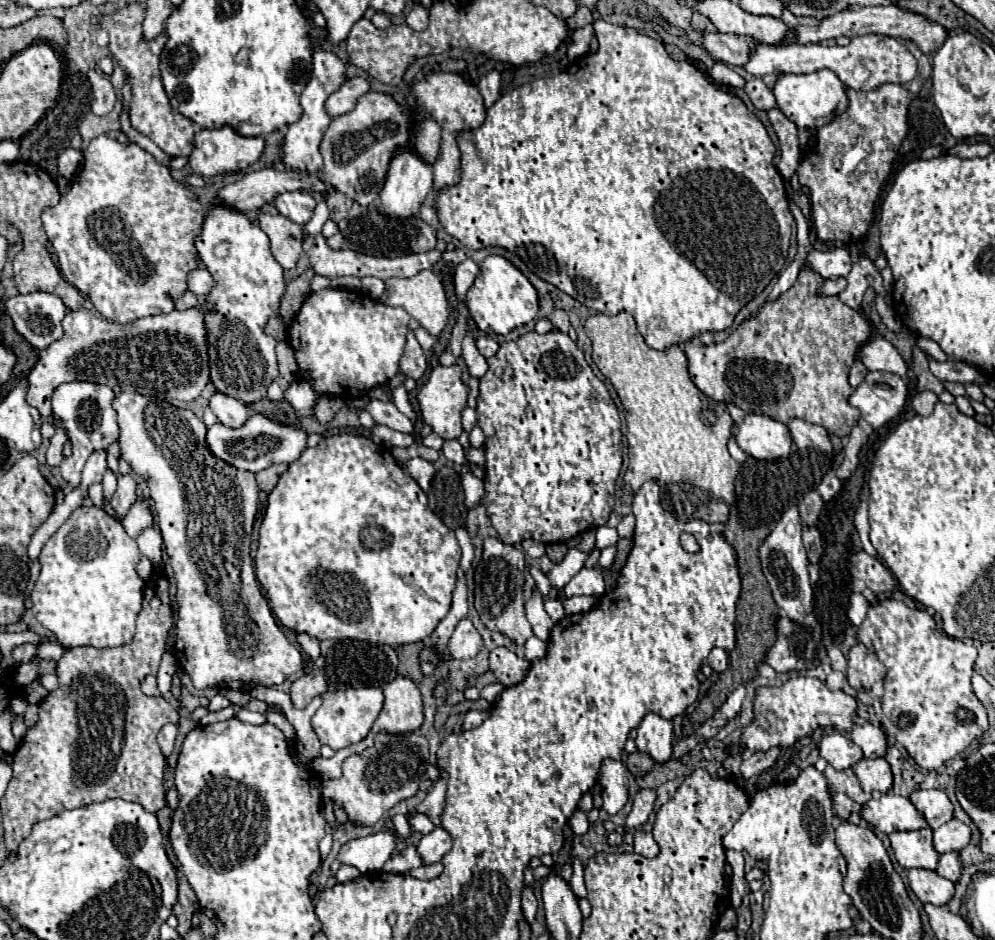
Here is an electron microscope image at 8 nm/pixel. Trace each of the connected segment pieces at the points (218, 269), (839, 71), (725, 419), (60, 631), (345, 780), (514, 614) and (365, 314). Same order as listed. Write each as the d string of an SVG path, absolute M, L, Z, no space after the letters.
M212 206L204 218L202 234L196 238L196 250L206 270L214 278L214 288L204 298L204 324L208 336L208 366L210 366L210 382L214 388L226 396L238 398L244 404L254 404L266 398L266 388L280 378L278 360L276 360L276 344L278 340L264 332L268 320L278 316L280 300L286 292L286 280L282 266L274 260L268 248L268 236L264 236L260 226L254 226L248 216L240 212L232 212L232 208Z
M866 34L850 40L848 46L822 46L822 44L762 44L758 46L750 62L744 66L746 72L754 76L764 74L810 74L822 68L836 72L836 76L848 84L852 90L876 90L882 84L906 84L916 76L916 58L908 52L908 48L890 36Z
M620 312L616 316L594 314L584 324L588 338L592 340L592 360L600 368L600 372L612 382L616 388L628 426L628 470L624 474L624 482L636 492L644 480L656 478L662 488L662 498L666 510L672 512L680 522L688 522L692 518L706 520L710 524L724 524L730 516L730 506L736 498L734 480L738 476L740 464L728 454L728 440L732 436L732 418L728 414L726 404L716 402L704 396L688 374L688 360L680 346L668 348L668 352L658 352L650 348L642 334L636 328L632 314Z
M80 506L72 512L72 516L52 534L52 538L44 544L42 552L40 552L40 562L42 562L42 570L40 570L40 576L34 584L34 592L32 592L32 612L36 616L36 620L46 628L50 630L58 642L64 646L64 648L78 648L78 646L94 646L94 648L106 648L106 646L120 646L120 644L128 644L128 640L132 640L134 636L134 622L136 622L136 616L140 612L140 604L142 604L142 590L144 590L144 580L136 574L136 562L140 558L140 550L138 550L138 544L126 534L126 530L122 528L122 524L112 518L110 514L106 514L102 508L96 508L96 506Z
M380 734L374 740L374 746L366 748L362 754L352 754L342 764L342 776L322 782L322 796L334 800L348 816L354 826L374 826L392 806L400 800L410 798L418 792L418 784L424 778L428 766L428 742L424 736L412 734Z
M484 538L482 562L478 564L474 574L474 582L476 582L474 606L480 614L480 620L490 630L506 634L516 644L524 644L532 636L530 624L524 616L524 596L522 596L524 574L526 574L526 560L518 548L508 546L498 538Z
M332 288L312 292L304 300L298 316L294 318L290 326L290 338L288 338L290 346L294 348L294 358L300 366L298 378L310 382L314 390L320 394L340 396L346 400L364 396L374 386L382 386L390 378L396 376L398 362L404 352L408 324L410 324L410 316L408 312L404 312L404 308L392 308L386 304L378 304L362 292L332 290Z

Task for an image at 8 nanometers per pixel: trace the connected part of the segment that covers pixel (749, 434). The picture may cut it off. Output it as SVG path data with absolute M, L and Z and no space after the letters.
M748 414L736 430L738 446L756 460L778 460L790 454L792 436L786 424L762 414Z

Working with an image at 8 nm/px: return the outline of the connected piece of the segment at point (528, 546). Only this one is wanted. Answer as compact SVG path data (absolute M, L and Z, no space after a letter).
M524 540L521 543L525 554L531 558L539 558L546 553L546 546L541 542L536 542L534 540Z

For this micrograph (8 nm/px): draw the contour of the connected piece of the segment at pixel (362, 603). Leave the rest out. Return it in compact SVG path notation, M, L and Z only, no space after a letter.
M334 434L324 438L318 446L306 448L300 460L292 462L288 470L280 476L274 490L268 494L268 508L262 518L258 552L256 552L256 578L268 598L272 614L280 620L282 626L290 630L304 632L308 636L316 636L318 640L366 640L376 644L388 644L392 648L410 642L422 642L428 638L438 622L448 614L452 592L456 584L456 570L460 562L460 546L456 542L454 532L448 532L444 522L428 510L428 498L418 482L404 474L400 464L394 460L390 450L380 444L374 444L370 438L354 436L354 434Z

